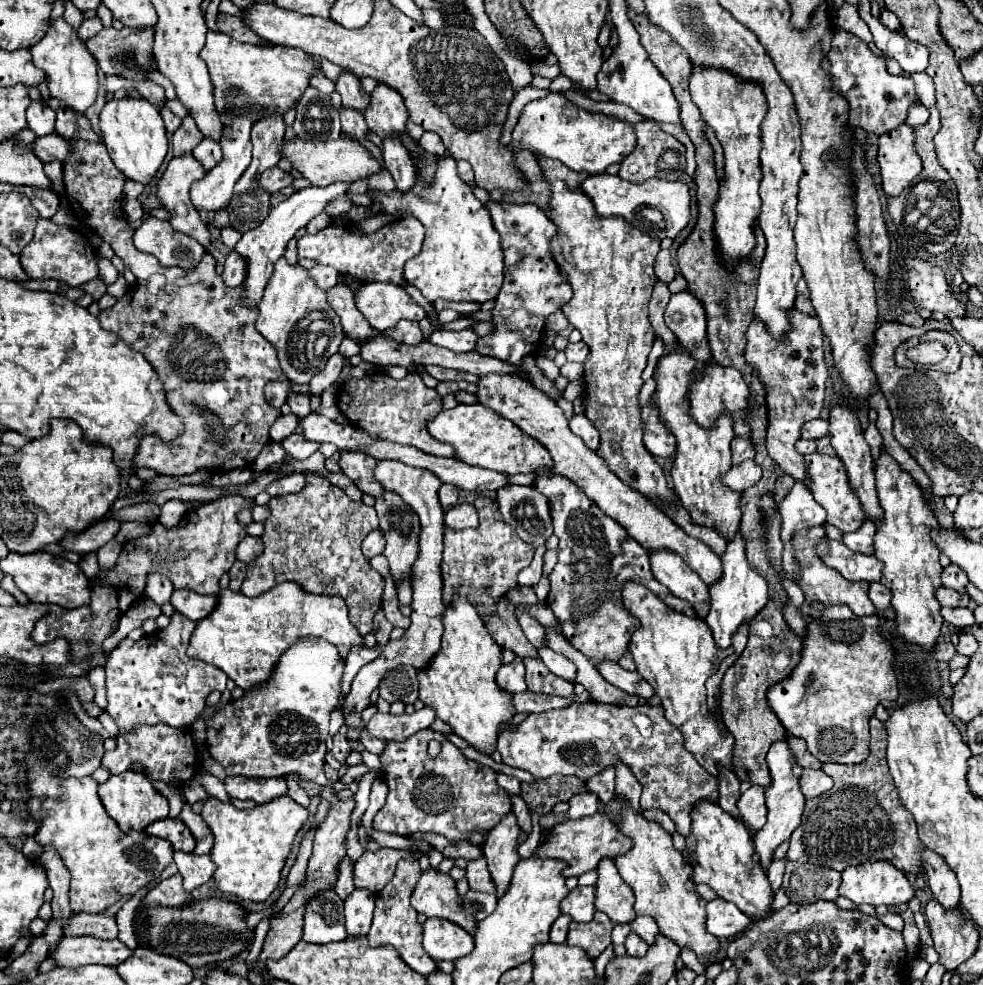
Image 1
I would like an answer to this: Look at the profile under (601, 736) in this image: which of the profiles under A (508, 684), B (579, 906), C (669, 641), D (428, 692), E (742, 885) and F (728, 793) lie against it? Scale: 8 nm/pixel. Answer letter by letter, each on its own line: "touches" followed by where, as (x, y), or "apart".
A: apart
B: apart
C: touches (684, 744)
D: touches (496, 740)
E: touches (692, 807)
F: touches (717, 788)

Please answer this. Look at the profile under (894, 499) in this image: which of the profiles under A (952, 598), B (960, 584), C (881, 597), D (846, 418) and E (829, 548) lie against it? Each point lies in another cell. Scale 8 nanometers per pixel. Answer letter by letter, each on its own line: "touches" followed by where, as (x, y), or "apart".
A: touches (937, 598)
B: touches (940, 577)
C: touches (889, 590)
D: touches (877, 494)
E: touches (882, 565)

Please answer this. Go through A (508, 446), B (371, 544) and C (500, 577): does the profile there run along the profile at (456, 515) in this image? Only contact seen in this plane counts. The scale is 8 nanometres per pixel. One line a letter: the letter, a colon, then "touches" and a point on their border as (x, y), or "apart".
A: apart
B: apart
C: touches (462, 528)

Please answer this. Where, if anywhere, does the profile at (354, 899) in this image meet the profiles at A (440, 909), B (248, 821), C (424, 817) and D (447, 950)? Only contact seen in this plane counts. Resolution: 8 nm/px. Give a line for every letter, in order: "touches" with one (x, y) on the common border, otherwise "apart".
A: apart
B: apart
C: apart
D: apart

